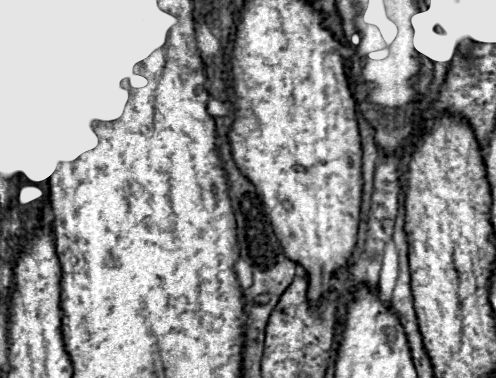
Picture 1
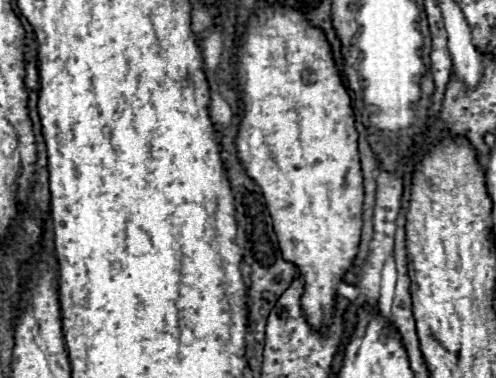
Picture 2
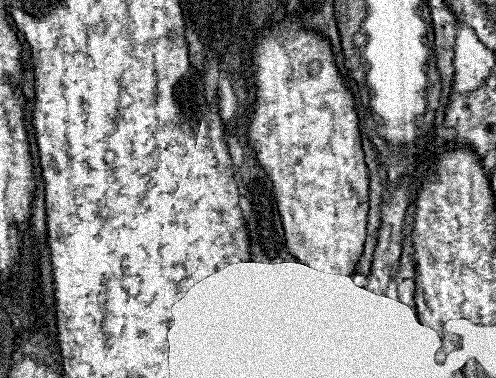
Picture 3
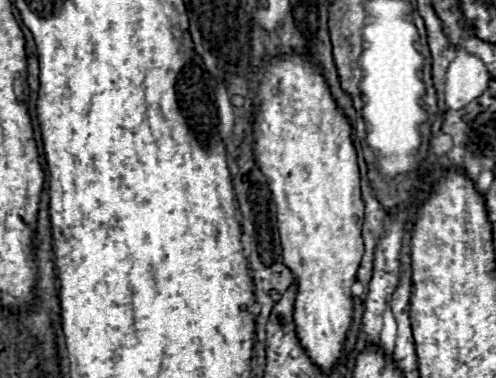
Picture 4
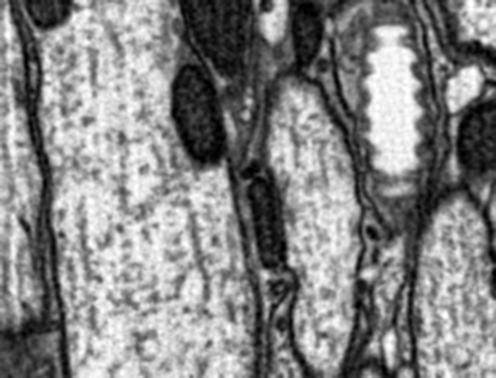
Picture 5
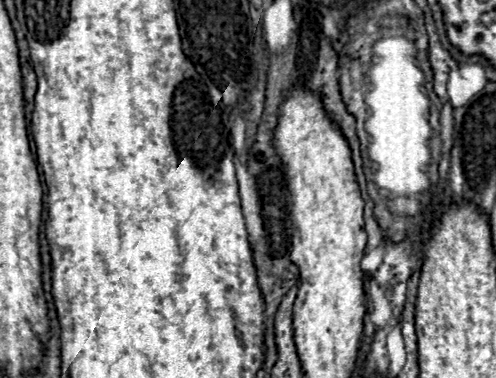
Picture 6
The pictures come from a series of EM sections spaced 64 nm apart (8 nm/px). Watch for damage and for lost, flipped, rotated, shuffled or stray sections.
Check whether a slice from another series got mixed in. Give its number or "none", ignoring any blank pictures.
none

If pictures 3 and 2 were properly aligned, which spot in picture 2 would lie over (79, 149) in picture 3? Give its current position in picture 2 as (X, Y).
(84, 139)

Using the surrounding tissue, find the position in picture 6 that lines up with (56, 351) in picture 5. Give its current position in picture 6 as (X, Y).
(53, 359)

